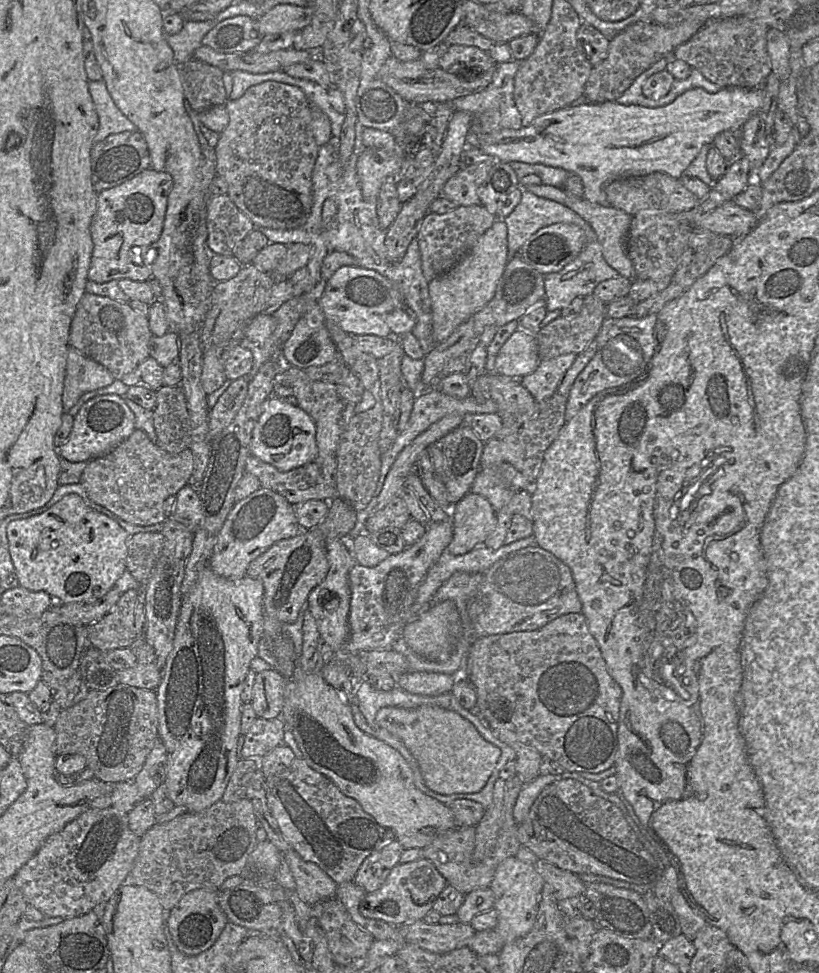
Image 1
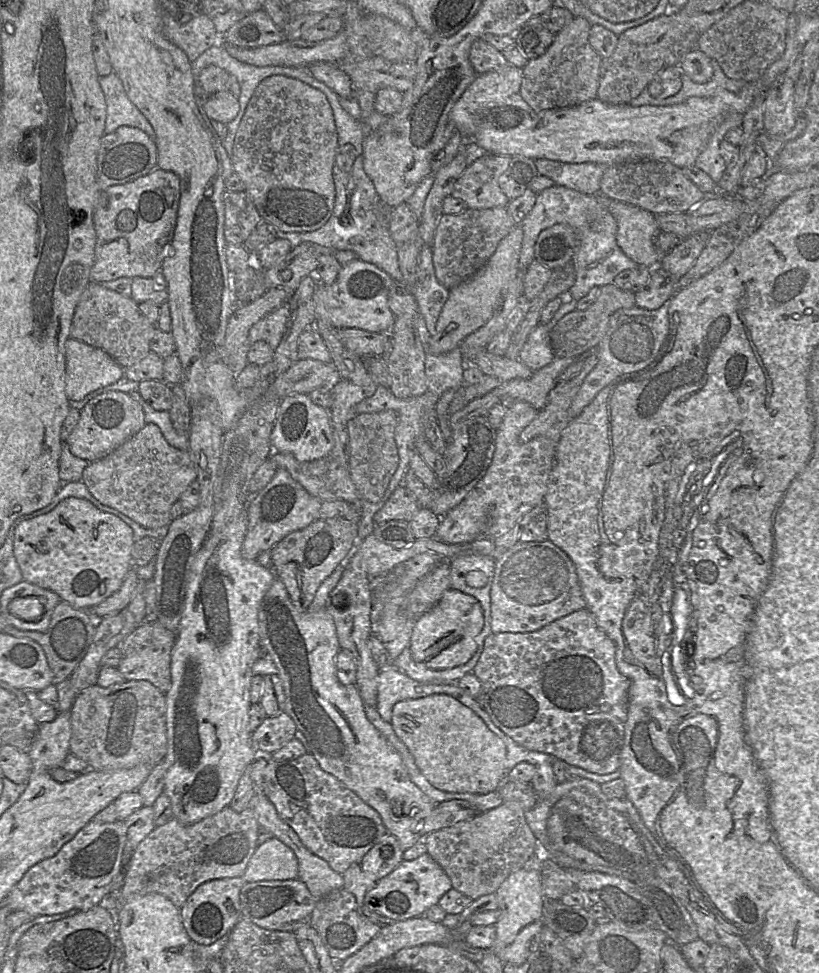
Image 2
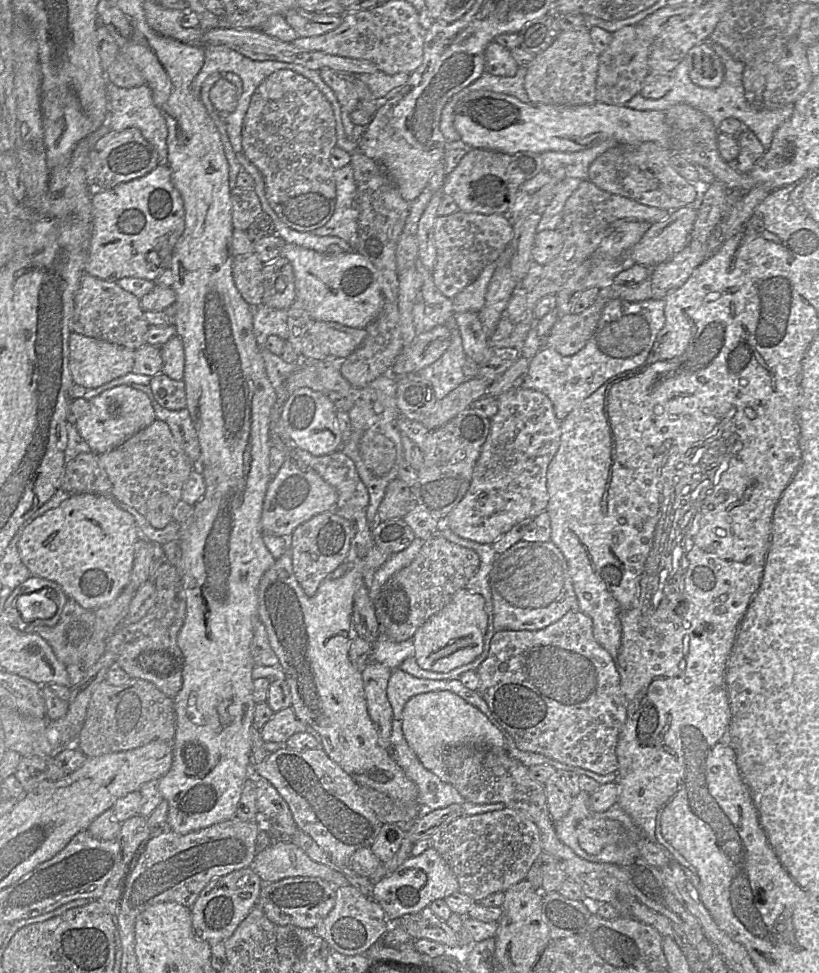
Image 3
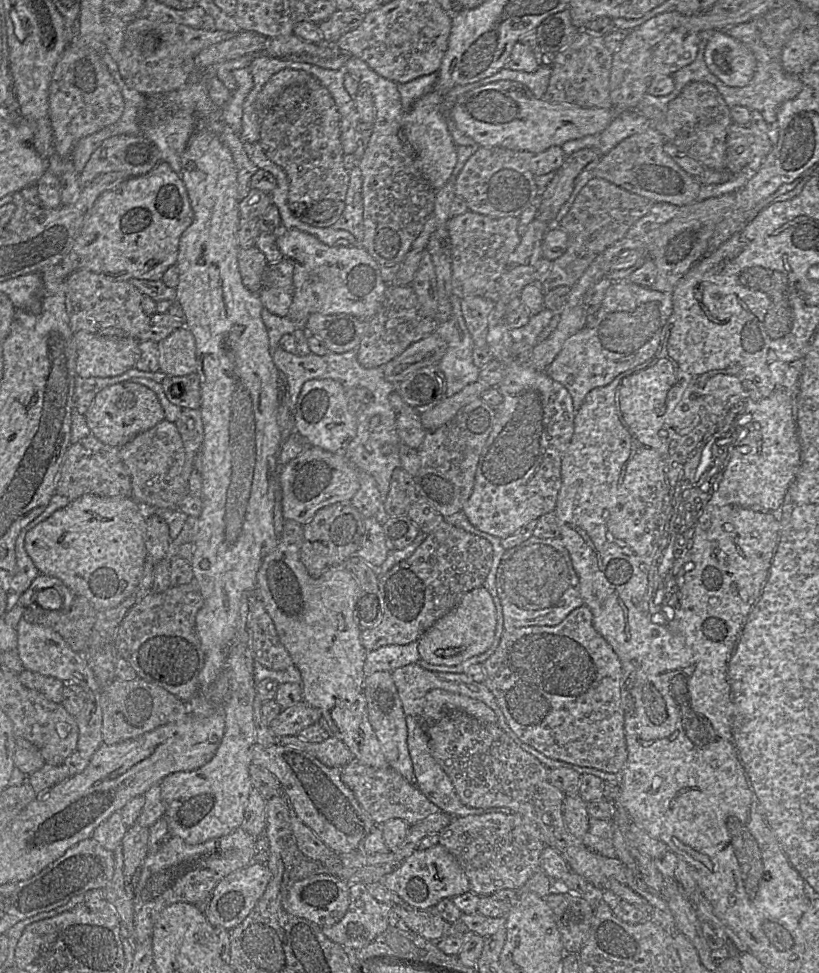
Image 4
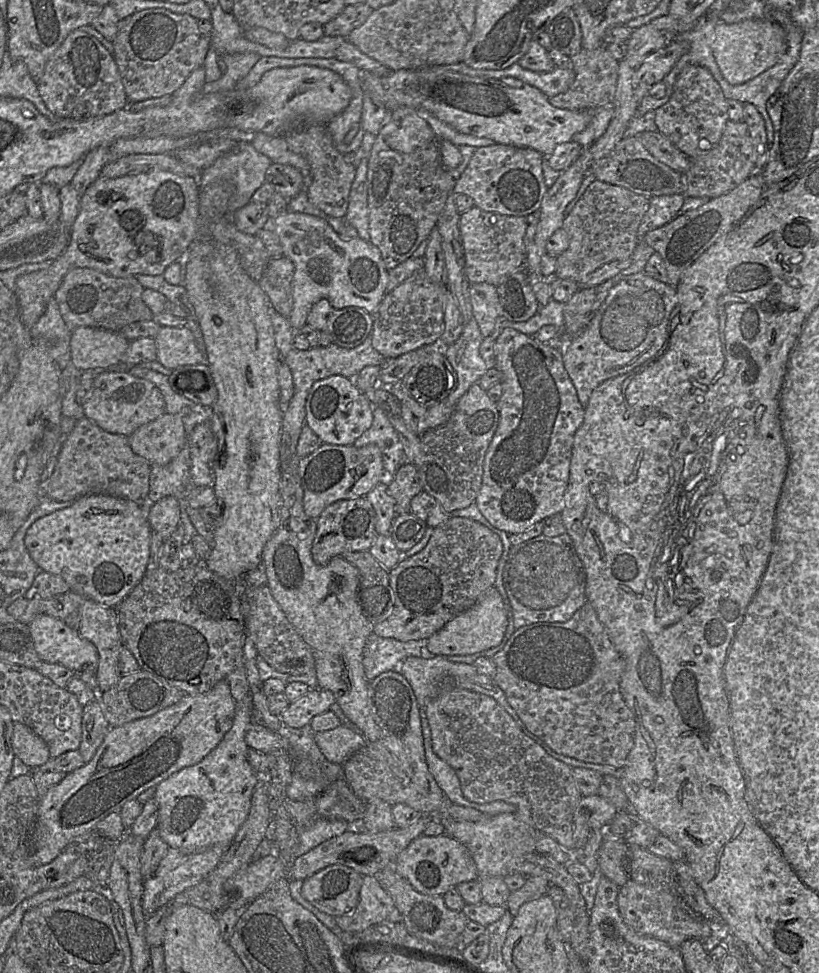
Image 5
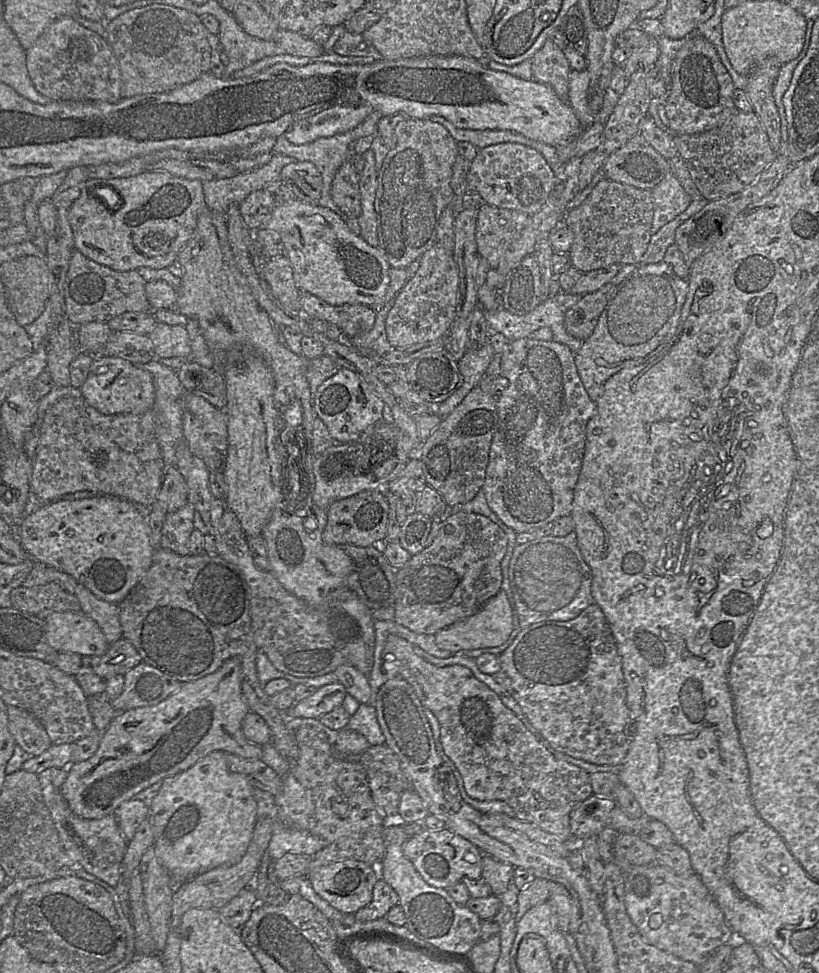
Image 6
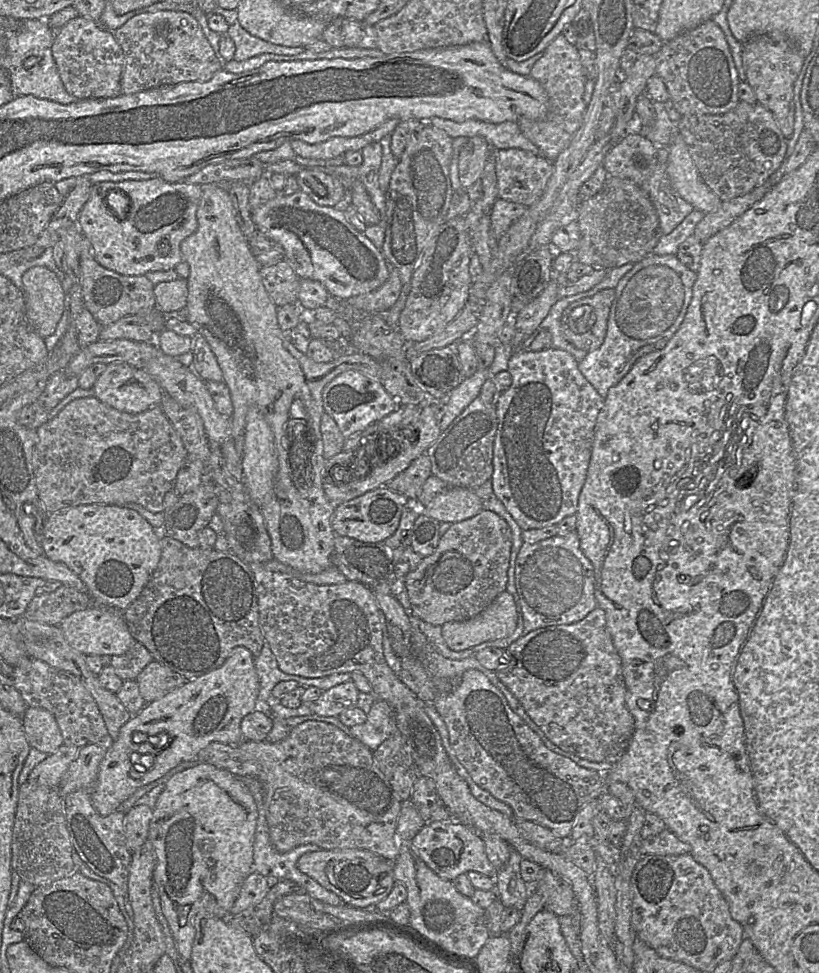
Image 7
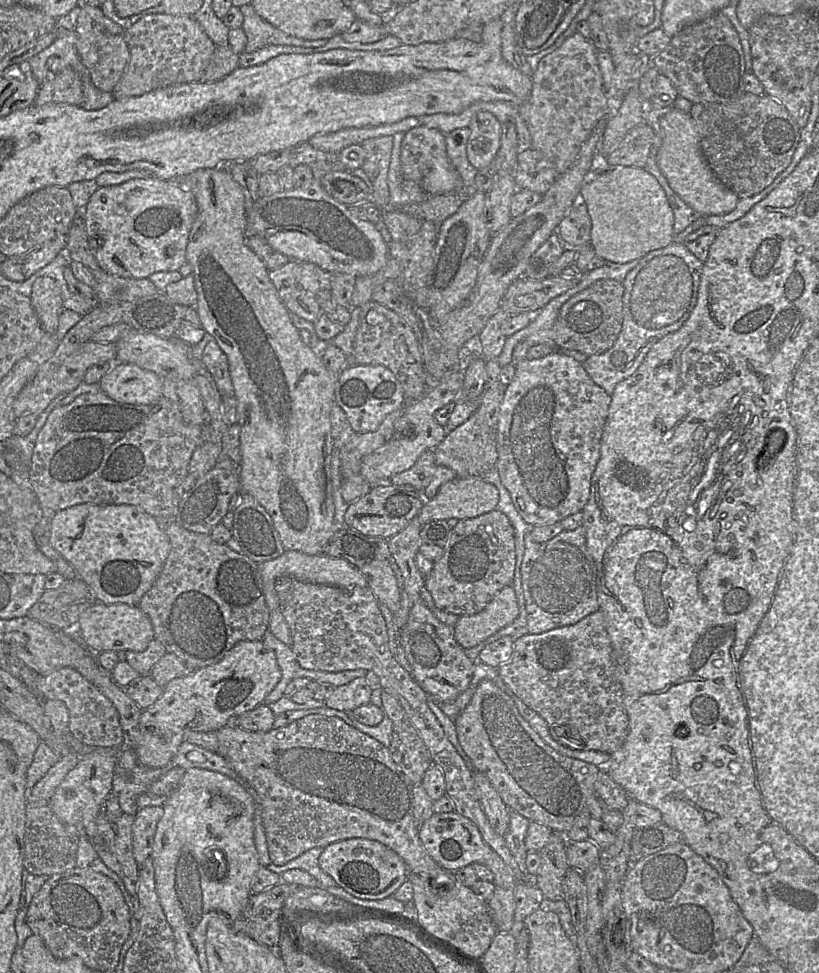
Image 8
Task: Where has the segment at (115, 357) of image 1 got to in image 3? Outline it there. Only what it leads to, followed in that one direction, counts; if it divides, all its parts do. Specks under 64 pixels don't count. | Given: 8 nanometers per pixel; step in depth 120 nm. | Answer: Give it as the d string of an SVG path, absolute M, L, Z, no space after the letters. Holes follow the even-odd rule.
M87 273L83 275L74 297L71 332L137 351L146 344L149 326L140 301L133 294L122 289L116 281L105 281Z

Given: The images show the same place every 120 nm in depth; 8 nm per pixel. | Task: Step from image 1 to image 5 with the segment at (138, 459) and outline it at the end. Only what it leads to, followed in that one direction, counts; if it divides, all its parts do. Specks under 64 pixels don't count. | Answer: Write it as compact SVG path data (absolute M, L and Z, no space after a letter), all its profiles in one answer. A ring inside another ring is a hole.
M165 413L141 426L129 436L132 451L146 459L151 466L172 461L186 445L186 435L179 414Z

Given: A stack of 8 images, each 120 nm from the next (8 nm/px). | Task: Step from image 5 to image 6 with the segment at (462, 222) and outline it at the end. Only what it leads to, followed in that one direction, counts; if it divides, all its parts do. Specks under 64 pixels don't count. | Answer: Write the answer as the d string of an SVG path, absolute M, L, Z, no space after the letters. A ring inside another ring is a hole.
M480 202L476 220L477 258L498 265L528 224L530 214Z

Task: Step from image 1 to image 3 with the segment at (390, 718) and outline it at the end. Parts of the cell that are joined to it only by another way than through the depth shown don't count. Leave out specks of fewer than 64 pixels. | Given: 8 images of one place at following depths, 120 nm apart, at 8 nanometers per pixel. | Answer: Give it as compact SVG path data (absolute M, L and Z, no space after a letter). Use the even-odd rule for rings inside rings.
M431 691L411 697L403 708L401 722L403 735L423 766L447 783L449 775L444 757L448 750L471 746L507 751L503 735L489 719L477 707L451 691Z

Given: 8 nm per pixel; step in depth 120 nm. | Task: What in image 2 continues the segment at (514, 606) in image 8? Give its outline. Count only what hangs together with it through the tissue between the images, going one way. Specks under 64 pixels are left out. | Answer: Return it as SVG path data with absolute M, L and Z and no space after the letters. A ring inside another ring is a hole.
M448 589L431 610L416 619L409 644L413 659L433 670L462 665L476 652L477 637L483 625L484 617L479 601L461 591Z

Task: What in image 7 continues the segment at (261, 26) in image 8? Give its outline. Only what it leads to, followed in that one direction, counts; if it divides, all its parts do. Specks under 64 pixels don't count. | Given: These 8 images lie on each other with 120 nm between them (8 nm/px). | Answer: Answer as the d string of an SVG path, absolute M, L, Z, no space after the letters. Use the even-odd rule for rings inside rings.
M217 7L212 14L220 14L229 27L225 35L235 43L233 60L244 61L264 53L296 55L307 51L305 47L287 47L276 45L250 34L239 23L237 9L227 10Z

